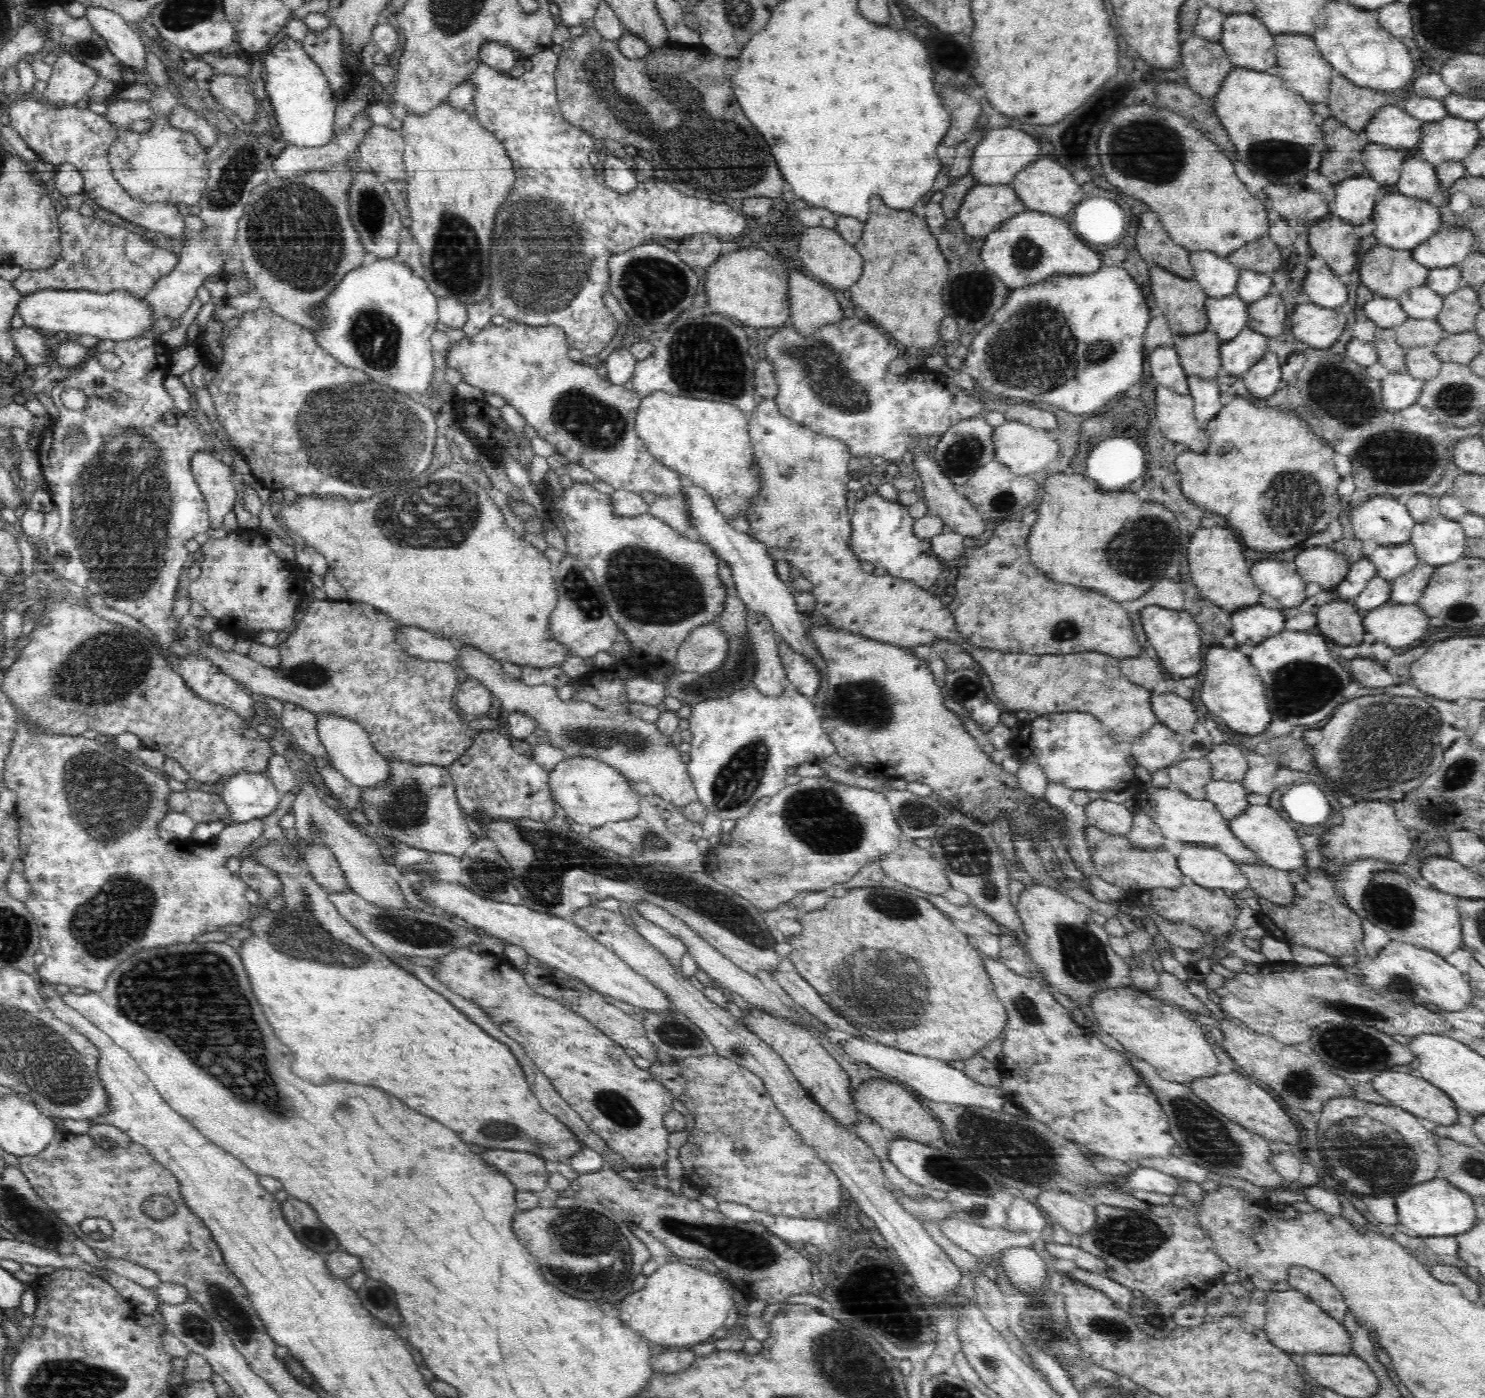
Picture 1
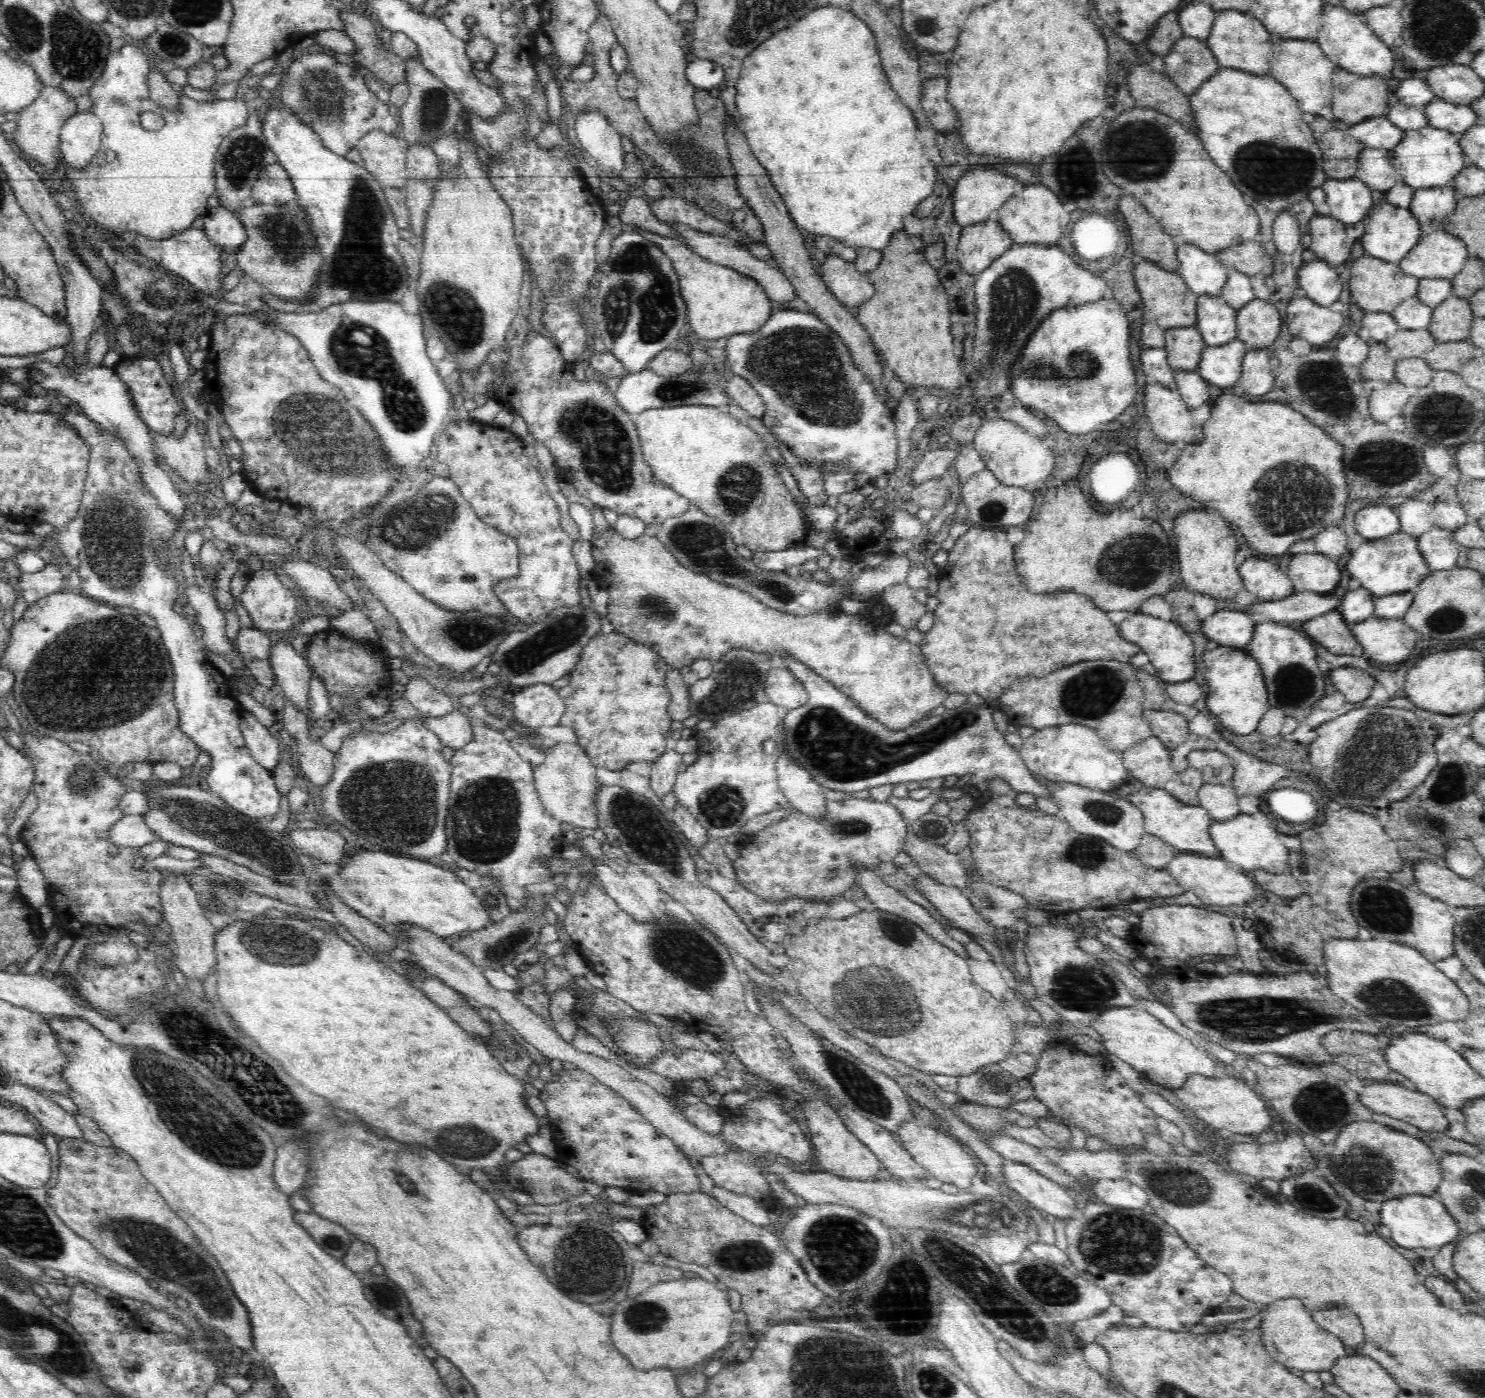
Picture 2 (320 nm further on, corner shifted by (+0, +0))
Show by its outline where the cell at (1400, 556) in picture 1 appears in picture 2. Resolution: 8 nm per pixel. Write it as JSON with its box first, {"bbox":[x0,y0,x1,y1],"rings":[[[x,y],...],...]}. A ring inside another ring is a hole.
{"bbox":[1345,530,1431,597],"rings":[[[1402,530],[1381,539],[1367,540],[1351,551],[1345,571],[1374,597],[1413,591],[1431,572],[1420,552],[1417,537]]]}

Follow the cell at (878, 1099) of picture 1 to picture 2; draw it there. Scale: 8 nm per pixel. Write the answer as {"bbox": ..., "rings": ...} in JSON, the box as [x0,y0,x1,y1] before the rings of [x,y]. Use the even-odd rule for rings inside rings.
{"bbox":[896,1117,976,1190],"rings":[[[912,1117],[906,1122],[900,1124],[896,1136],[902,1146],[910,1153],[914,1160],[922,1165],[934,1178],[942,1180],[942,1182],[954,1182],[960,1190],[968,1190],[972,1184],[972,1176],[976,1174],[976,1164],[974,1160],[970,1160],[970,1156],[964,1152],[964,1148],[960,1146],[960,1142],[956,1142],[954,1138],[950,1138],[950,1134],[946,1136],[943,1129],[937,1127],[936,1130],[929,1126],[920,1127],[916,1125],[919,1119]]]}

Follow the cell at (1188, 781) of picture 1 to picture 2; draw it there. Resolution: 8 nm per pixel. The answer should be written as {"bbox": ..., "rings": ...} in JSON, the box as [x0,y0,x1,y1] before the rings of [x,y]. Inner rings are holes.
{"bbox":[1164,768,1204,805],"rings":[[[1186,768],[1176,773],[1174,778],[1164,784],[1164,789],[1174,798],[1186,805],[1199,805],[1198,793],[1204,784],[1203,774],[1196,768]]]}

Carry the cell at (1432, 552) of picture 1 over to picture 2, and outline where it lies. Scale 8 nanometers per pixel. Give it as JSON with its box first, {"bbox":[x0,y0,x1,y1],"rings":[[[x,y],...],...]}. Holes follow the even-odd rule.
{"bbox":[1417,526,1462,572],"rings":[[[1428,526],[1428,532],[1417,539],[1420,552],[1431,572],[1450,569],[1458,562],[1462,546],[1455,541],[1453,531]]]}

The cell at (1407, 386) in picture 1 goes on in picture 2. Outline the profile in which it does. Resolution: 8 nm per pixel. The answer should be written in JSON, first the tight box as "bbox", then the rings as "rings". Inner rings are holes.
{"bbox":[1369,381,1412,423],"rings":[[[1397,381],[1373,391],[1369,400],[1369,411],[1374,420],[1386,423],[1394,416],[1403,414],[1404,405],[1412,396],[1412,390]]]}

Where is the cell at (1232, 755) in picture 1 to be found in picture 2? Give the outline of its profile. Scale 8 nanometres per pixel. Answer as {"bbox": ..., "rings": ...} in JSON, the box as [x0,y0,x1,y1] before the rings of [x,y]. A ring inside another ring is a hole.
{"bbox":[1187,750,1235,784],"rings":[[[1219,750],[1192,751],[1187,758],[1188,766],[1203,774],[1205,783],[1222,784],[1230,780],[1235,773],[1232,757]]]}

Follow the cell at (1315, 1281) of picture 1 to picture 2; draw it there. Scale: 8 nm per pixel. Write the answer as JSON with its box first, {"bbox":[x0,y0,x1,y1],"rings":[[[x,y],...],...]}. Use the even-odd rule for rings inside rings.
{"bbox":[1312,1306,1365,1350],"rings":[[[1332,1306],[1330,1310],[1312,1311],[1313,1319],[1326,1331],[1338,1336],[1348,1348],[1360,1350],[1365,1344],[1365,1332],[1360,1319],[1348,1308]]]}

